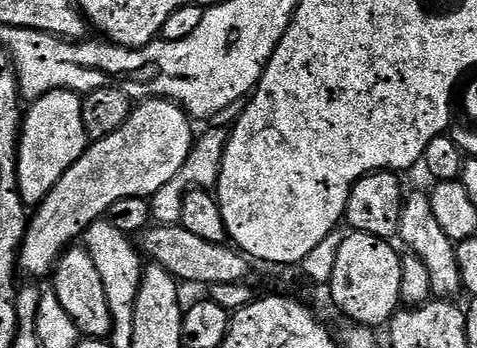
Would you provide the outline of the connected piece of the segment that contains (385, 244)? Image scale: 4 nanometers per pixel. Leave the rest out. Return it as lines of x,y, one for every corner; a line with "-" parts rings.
362,231
346,234
345,240
339,245
339,257
335,257
335,269
327,281
327,288
329,287
329,295
333,298
334,305
354,324
374,329
380,329
381,326
384,328
402,306
399,289
402,256
397,255
393,245
390,240
380,239

